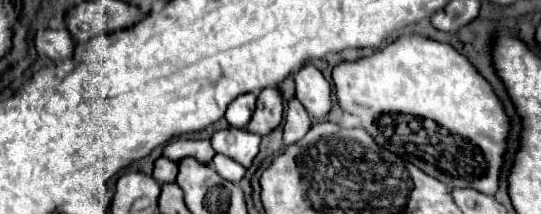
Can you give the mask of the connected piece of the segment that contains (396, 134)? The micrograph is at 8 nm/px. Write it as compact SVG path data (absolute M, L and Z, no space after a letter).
M417 34L411 36L401 36L399 40L395 40L393 44L389 44L387 48L383 48L381 52L369 56L369 58L361 58L357 62L341 62L339 66L333 68L333 82L335 82L335 90L337 90L337 100L341 104L341 108L349 114L355 114L361 118L363 128L377 140L377 144L381 144L383 148L389 148L391 152L395 152L397 156L401 156L403 160L409 160L411 164L415 164L417 168L421 168L425 174L441 180L443 184L449 184L451 188L473 188L477 192L495 196L497 188L499 188L499 176L501 176L501 168L505 162L505 152L507 152L507 140L509 140L509 132L511 132L511 120L503 108L503 102L497 98L493 86L477 72L477 68L463 56L459 54L451 44L445 42L435 42Z

